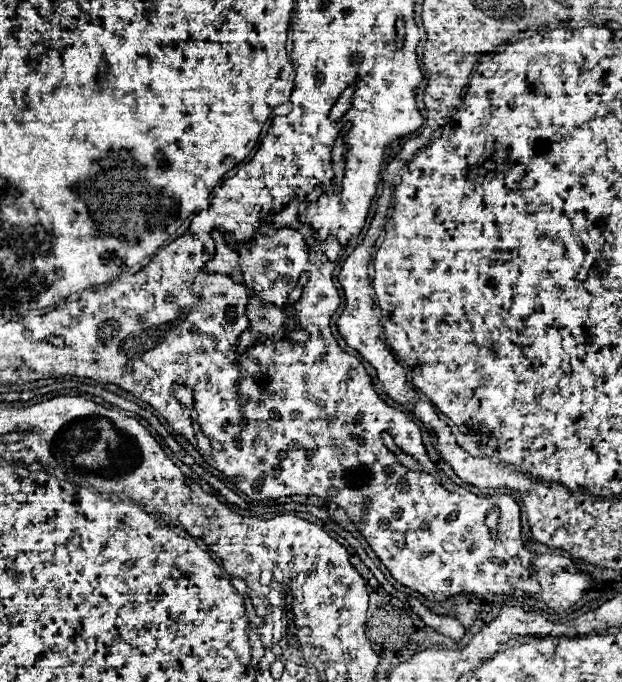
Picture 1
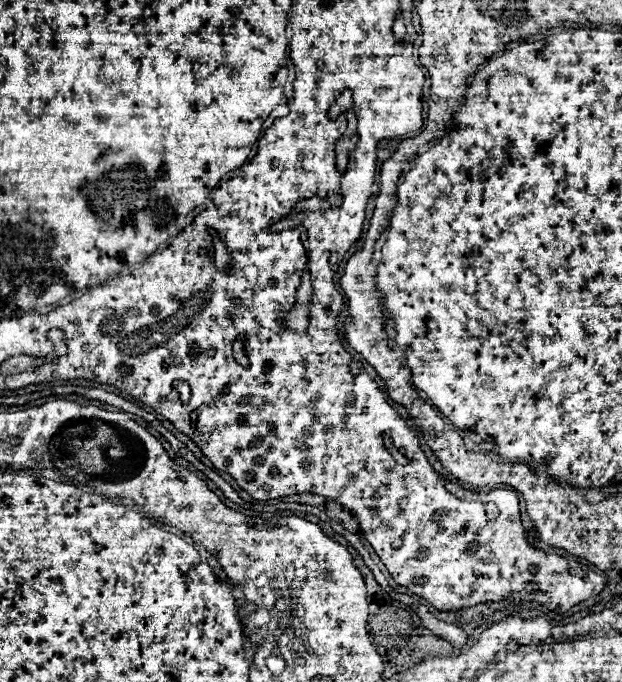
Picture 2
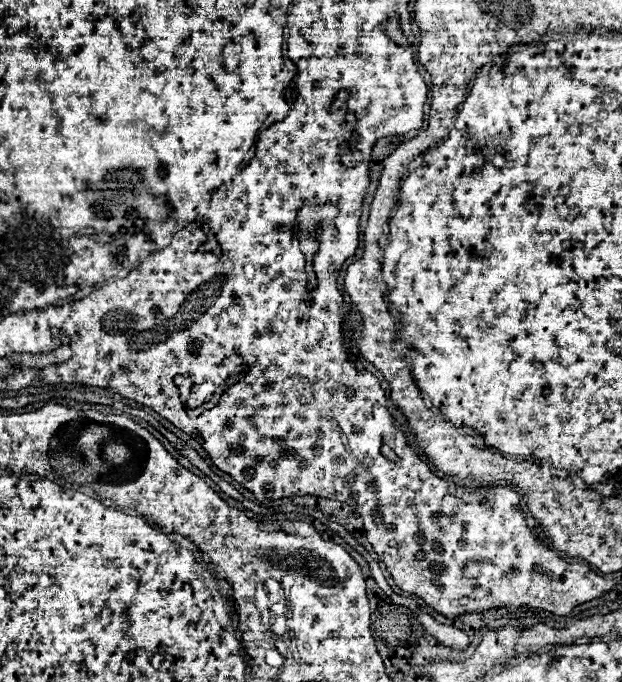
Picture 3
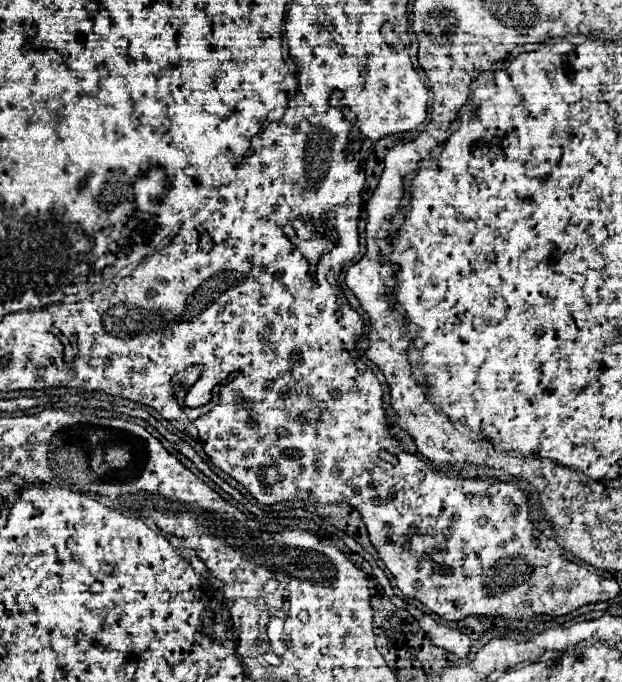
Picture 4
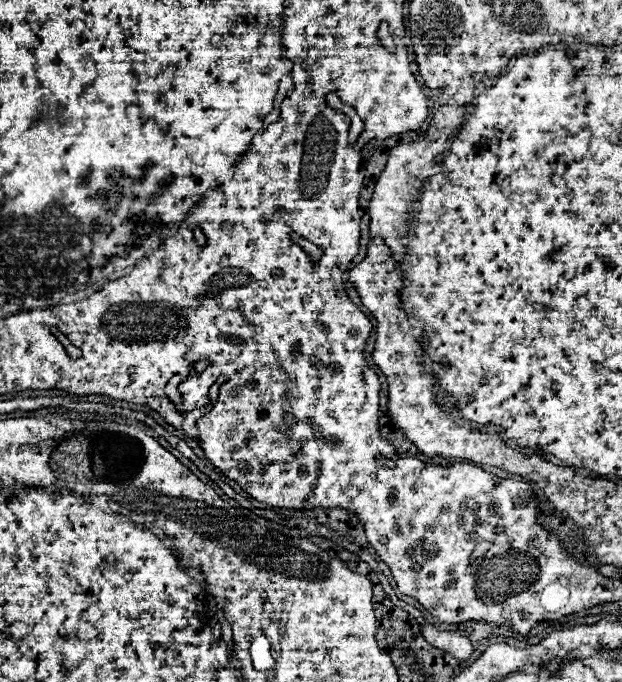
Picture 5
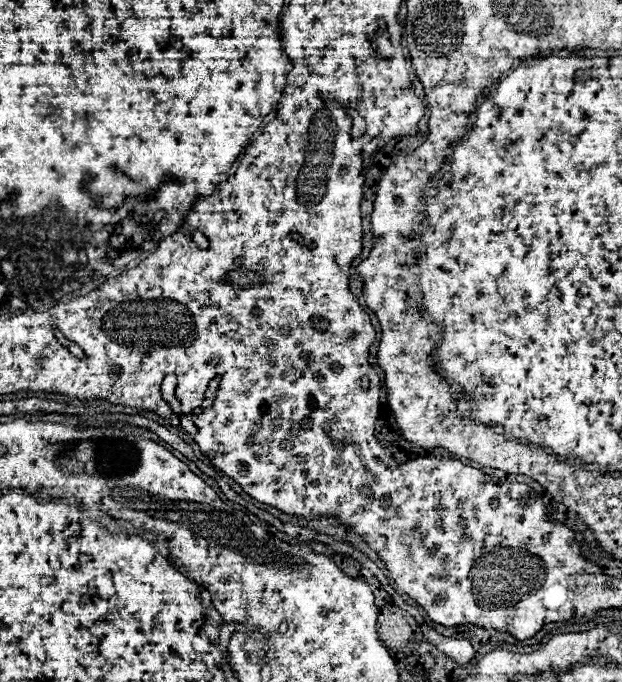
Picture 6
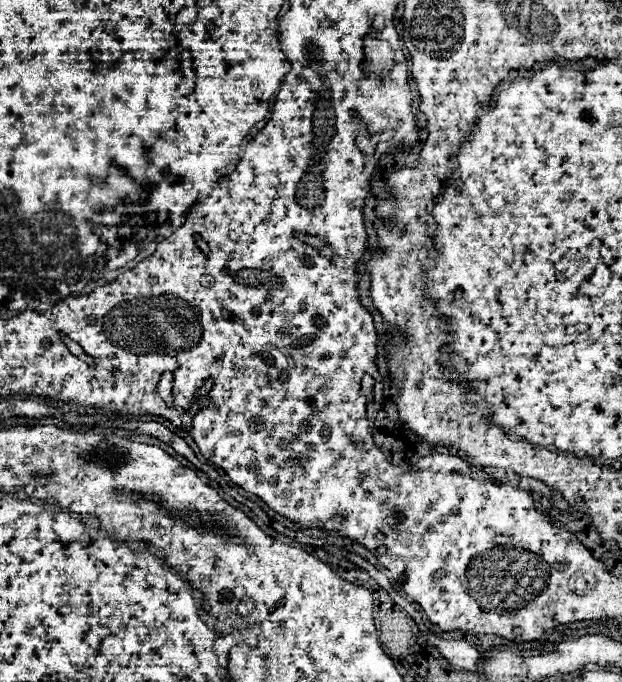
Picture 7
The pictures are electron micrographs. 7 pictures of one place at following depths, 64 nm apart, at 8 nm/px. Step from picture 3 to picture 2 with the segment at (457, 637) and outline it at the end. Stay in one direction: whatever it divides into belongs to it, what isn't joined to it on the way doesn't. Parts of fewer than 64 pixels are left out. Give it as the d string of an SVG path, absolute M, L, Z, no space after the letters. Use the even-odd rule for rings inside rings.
M417 605L412 609L417 610L416 613L420 616L420 620L424 622L424 626L426 626L428 630L432 630L432 634L448 640L448 642L454 644L454 646L464 646L464 644L466 644L466 634L464 634L464 630L458 628L456 624L442 622L442 620L438 620L438 618L434 618L434 616L426 610L426 606L424 605Z

